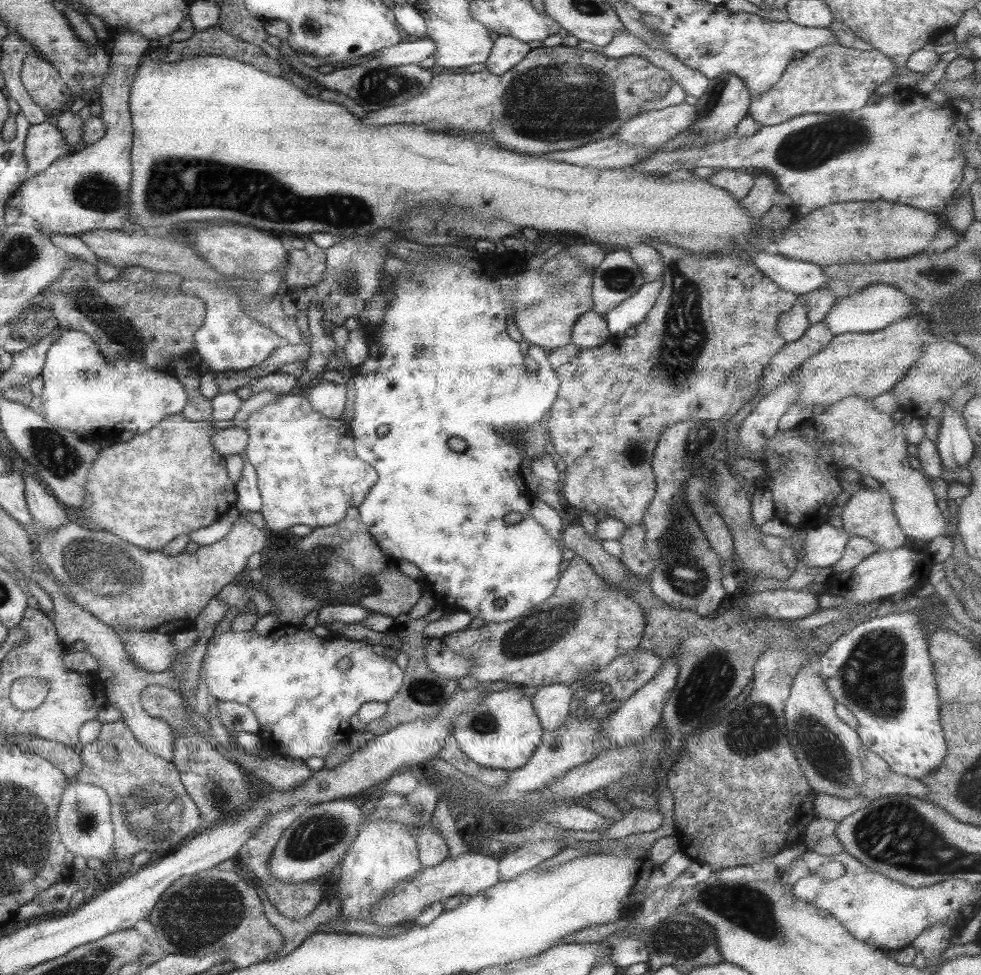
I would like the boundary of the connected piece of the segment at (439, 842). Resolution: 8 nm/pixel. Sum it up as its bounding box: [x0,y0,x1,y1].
[416,820,450,868]

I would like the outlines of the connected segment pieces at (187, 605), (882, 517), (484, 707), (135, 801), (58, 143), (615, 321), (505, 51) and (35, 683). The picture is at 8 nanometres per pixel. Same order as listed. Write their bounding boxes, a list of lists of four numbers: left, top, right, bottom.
[[35,517,268,631],[840,486,908,551],[452,688,545,772],[76,721,203,864],[24,121,74,176],[604,279,664,336],[485,36,531,76],[9,676,49,712]]

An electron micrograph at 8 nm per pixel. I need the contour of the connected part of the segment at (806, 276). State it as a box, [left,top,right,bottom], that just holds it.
[752,251,828,296]

